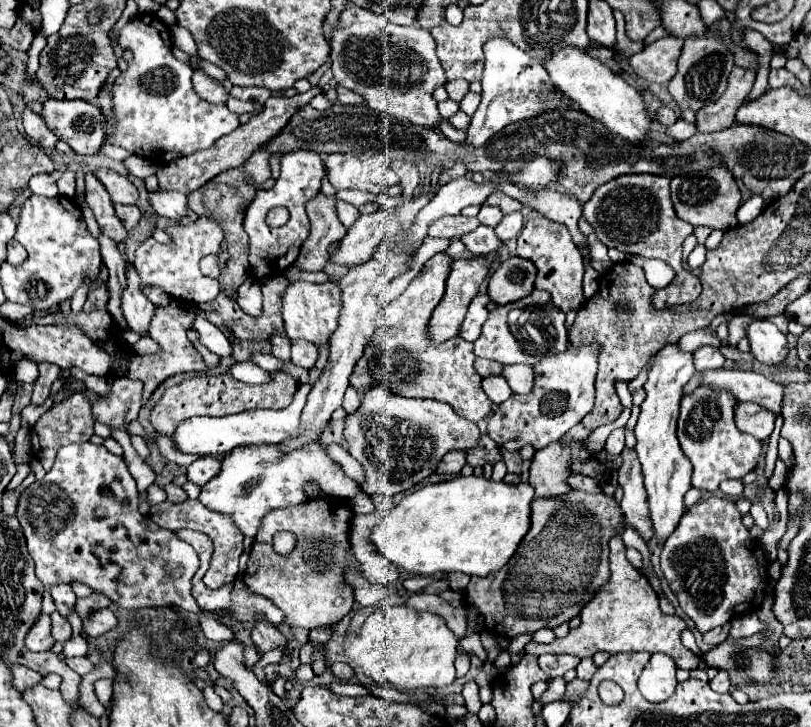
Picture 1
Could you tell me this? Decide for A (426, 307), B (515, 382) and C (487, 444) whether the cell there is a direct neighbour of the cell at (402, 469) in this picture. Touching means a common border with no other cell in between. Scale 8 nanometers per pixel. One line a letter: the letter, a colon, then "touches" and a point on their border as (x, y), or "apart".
A: touches (421, 398)
B: apart
C: touches (475, 445)

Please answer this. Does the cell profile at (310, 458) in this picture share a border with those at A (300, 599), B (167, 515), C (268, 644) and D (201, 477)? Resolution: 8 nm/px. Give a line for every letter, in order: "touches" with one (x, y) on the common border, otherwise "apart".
A: touches (273, 510)
B: touches (223, 515)
C: apart
D: touches (213, 476)

